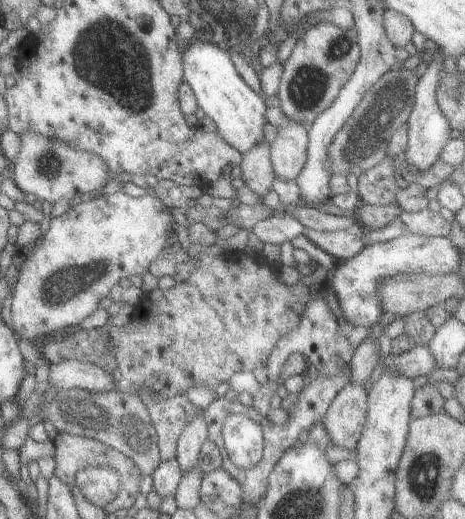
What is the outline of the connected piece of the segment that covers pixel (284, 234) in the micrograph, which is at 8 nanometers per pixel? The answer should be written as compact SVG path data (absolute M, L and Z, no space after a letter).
M287 213L268 216L258 221L251 229L253 235L263 244L281 245L303 233L302 225Z

